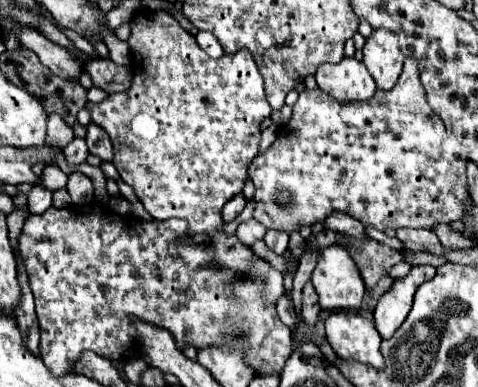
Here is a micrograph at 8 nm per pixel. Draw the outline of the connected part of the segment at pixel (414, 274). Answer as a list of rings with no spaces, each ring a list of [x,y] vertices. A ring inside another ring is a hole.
[[[415,265],[403,279],[395,279],[393,285],[381,295],[375,307],[375,327],[381,337],[389,339],[405,321],[411,311],[413,295],[417,287],[435,275],[431,265]]]

